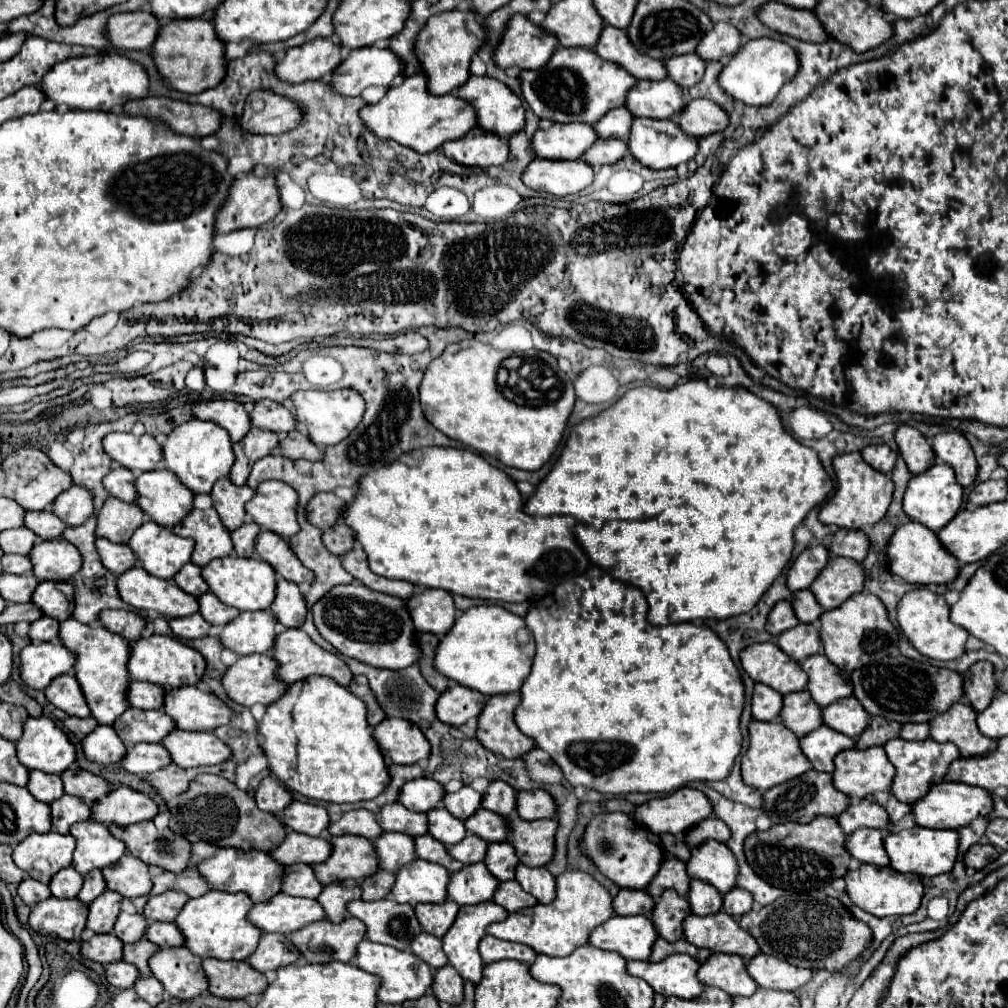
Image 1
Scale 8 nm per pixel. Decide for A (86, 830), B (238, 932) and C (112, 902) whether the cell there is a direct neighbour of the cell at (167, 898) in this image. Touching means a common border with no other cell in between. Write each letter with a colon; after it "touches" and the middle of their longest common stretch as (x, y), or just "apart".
A: apart
B: touches (180, 909)
C: apart

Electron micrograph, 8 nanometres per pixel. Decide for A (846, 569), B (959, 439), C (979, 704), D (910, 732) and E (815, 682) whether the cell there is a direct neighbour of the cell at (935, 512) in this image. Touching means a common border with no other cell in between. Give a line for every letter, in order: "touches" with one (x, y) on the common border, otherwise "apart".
A: apart
B: touches (953, 471)
C: apart
D: apart
E: apart

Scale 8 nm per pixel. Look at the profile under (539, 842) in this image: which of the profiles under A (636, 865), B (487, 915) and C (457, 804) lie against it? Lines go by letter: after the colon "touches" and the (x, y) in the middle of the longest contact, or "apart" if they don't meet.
A: apart
B: apart
C: apart

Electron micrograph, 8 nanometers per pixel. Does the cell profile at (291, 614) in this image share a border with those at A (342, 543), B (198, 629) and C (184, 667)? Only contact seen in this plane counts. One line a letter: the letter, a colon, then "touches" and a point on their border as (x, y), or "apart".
A: apart
B: apart
C: apart

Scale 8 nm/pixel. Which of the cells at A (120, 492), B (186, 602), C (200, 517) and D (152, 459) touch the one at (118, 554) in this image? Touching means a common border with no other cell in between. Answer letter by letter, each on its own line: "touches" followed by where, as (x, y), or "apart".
A: apart
B: touches (128, 569)
C: apart
D: apart

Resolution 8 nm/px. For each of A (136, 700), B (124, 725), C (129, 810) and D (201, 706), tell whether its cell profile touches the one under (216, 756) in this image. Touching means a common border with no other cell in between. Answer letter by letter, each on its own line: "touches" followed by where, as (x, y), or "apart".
A: apart
B: touches (168, 734)
C: apart
D: touches (194, 731)

